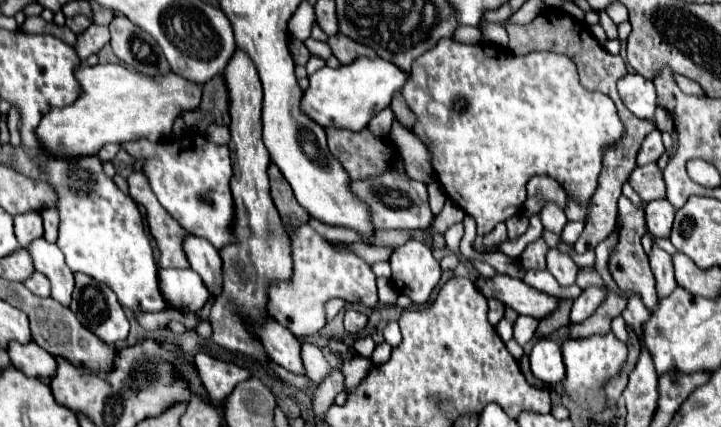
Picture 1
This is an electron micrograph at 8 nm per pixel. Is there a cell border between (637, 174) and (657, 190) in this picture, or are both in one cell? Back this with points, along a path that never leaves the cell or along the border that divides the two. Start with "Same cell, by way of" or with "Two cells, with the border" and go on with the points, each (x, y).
Same cell, by way of (638, 176)

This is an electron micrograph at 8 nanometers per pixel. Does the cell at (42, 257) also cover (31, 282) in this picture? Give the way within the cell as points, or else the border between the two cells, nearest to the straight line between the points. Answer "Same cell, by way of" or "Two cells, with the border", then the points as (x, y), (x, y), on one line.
Two cells, with the border (35, 270), (39, 271), (40, 273), (43, 273), (48, 278), (48, 281), (51, 285), (50, 296)

